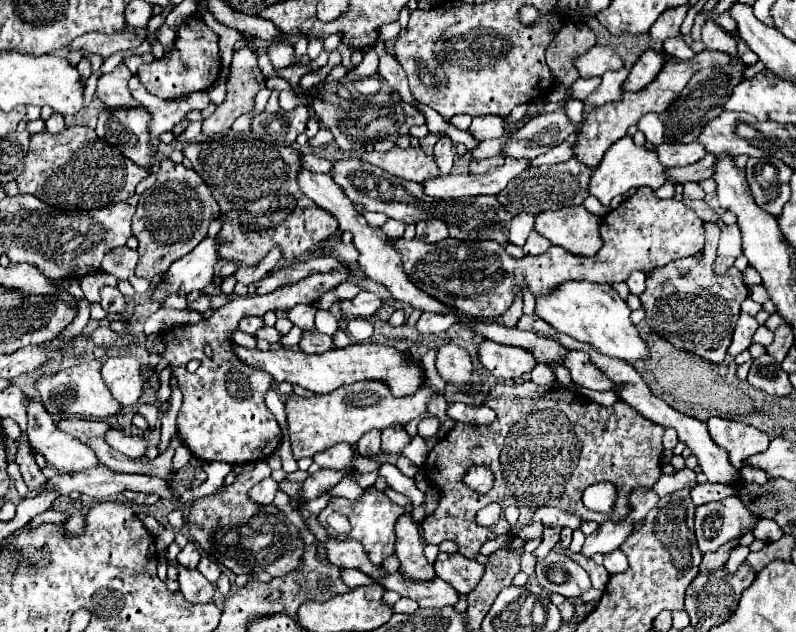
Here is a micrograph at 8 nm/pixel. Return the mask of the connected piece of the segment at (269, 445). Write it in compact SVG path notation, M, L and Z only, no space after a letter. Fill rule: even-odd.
M327 272L327 274L311 274L297 284L287 284L277 288L265 296L243 296L235 298L223 308L215 310L209 322L187 324L177 330L165 332L165 340L169 340L169 348L165 350L165 358L171 362L173 376L179 380L179 388L183 392L183 408L177 418L179 440L191 450L197 460L203 462L227 462L227 464L247 464L265 460L275 452L281 442L281 430L275 416L267 410L263 396L271 388L273 378L267 372L261 372L253 366L241 364L231 354L231 332L237 328L243 316L263 316L269 310L289 310L295 304L315 304L319 296L341 282L349 280L349 274ZM211 344L213 358L209 360L203 354L203 346ZM191 360L199 360L199 368L195 372L187 370Z

